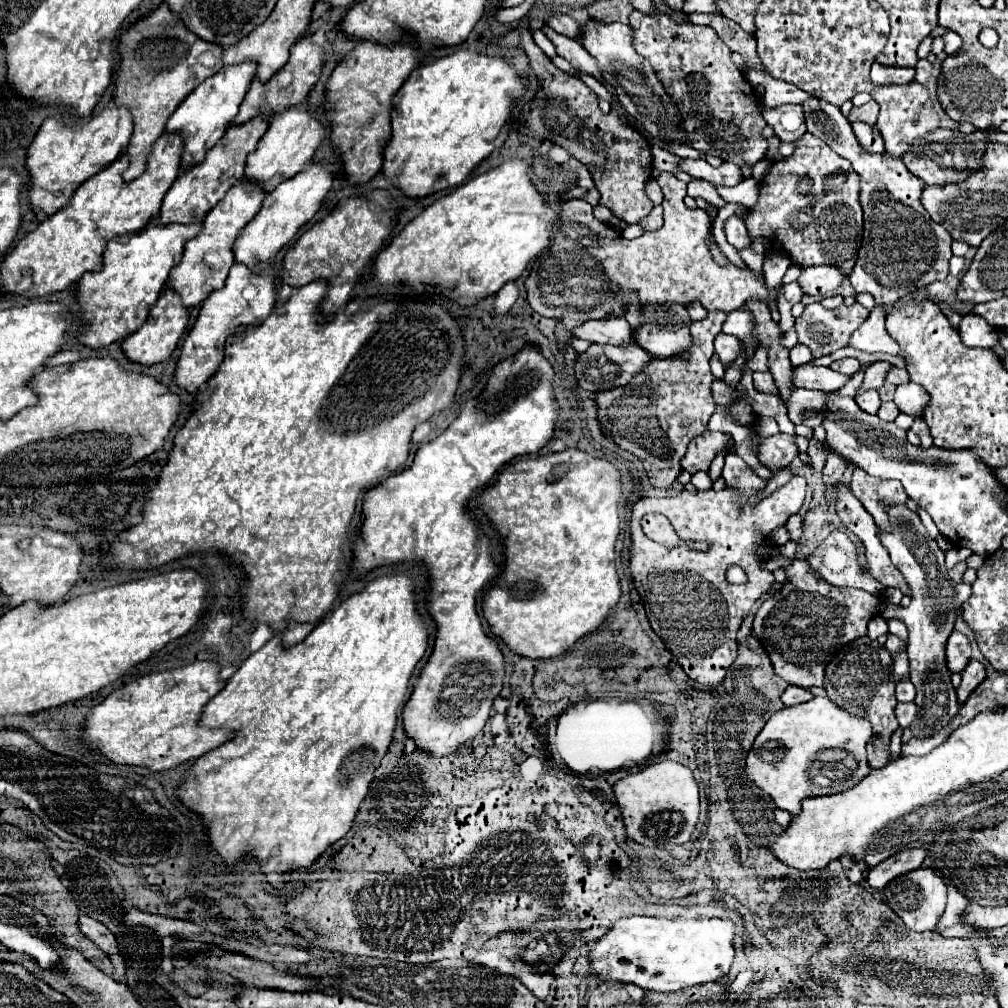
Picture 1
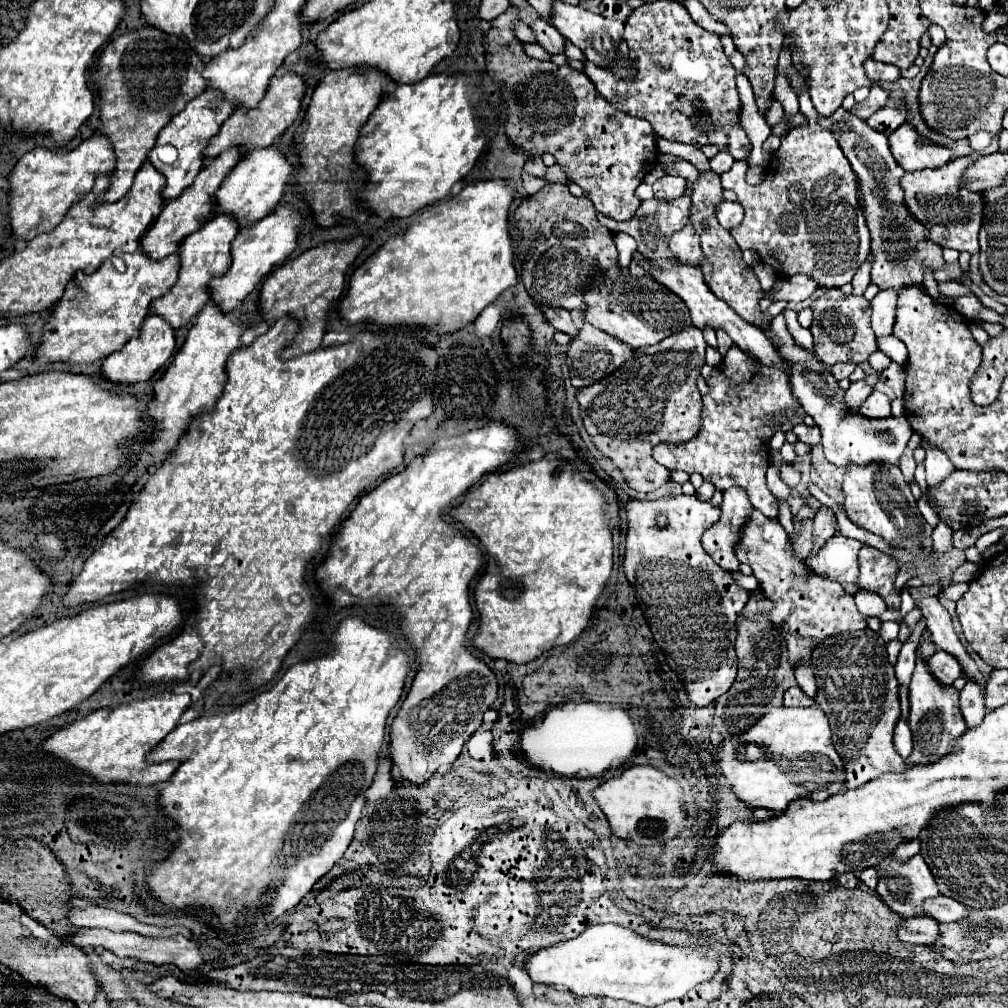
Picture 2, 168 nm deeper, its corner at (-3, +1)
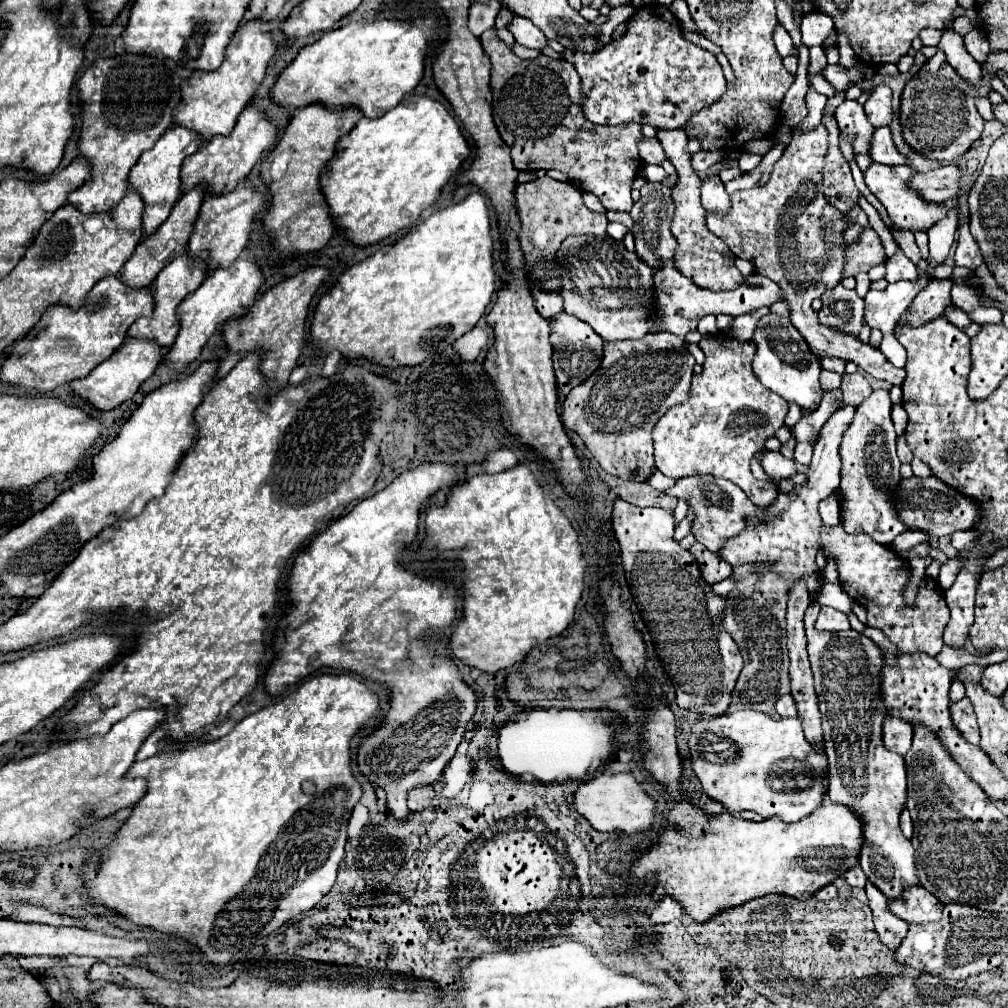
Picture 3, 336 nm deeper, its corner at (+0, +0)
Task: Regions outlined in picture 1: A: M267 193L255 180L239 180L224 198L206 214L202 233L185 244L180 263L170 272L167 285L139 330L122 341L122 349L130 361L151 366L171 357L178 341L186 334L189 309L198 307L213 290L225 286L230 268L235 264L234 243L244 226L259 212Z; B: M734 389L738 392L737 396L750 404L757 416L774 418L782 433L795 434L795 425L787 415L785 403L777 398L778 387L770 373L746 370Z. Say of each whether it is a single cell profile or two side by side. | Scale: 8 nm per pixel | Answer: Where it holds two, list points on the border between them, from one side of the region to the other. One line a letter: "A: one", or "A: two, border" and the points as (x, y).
A: two, border (166, 286), (173, 289), (179, 295), (180, 300), (188, 309)
B: two, border (753, 373), (752, 384), (759, 391), (776, 396)

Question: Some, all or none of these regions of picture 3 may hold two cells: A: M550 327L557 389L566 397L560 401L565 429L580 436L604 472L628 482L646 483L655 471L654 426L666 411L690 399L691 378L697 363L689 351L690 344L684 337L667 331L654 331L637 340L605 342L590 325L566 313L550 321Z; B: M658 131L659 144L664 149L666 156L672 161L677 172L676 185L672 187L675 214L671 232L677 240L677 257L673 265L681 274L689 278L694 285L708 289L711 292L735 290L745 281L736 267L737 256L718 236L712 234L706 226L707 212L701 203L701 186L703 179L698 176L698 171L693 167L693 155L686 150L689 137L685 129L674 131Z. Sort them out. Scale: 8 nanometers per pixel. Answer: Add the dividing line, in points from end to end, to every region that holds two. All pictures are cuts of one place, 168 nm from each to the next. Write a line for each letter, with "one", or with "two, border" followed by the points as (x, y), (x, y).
A: two, border (605, 342), (601, 364), (591, 375), (565, 395)
B: one

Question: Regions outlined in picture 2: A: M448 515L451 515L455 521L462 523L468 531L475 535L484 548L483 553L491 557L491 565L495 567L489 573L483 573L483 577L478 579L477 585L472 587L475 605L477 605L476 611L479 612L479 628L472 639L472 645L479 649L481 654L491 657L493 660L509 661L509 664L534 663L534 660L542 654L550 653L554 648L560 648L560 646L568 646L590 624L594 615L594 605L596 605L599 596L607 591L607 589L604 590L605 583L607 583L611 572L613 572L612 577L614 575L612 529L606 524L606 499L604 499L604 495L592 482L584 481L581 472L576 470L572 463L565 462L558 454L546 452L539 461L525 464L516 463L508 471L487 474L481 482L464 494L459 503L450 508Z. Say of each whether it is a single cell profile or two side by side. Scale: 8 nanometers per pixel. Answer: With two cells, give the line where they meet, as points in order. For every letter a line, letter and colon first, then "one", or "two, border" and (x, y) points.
A: one

